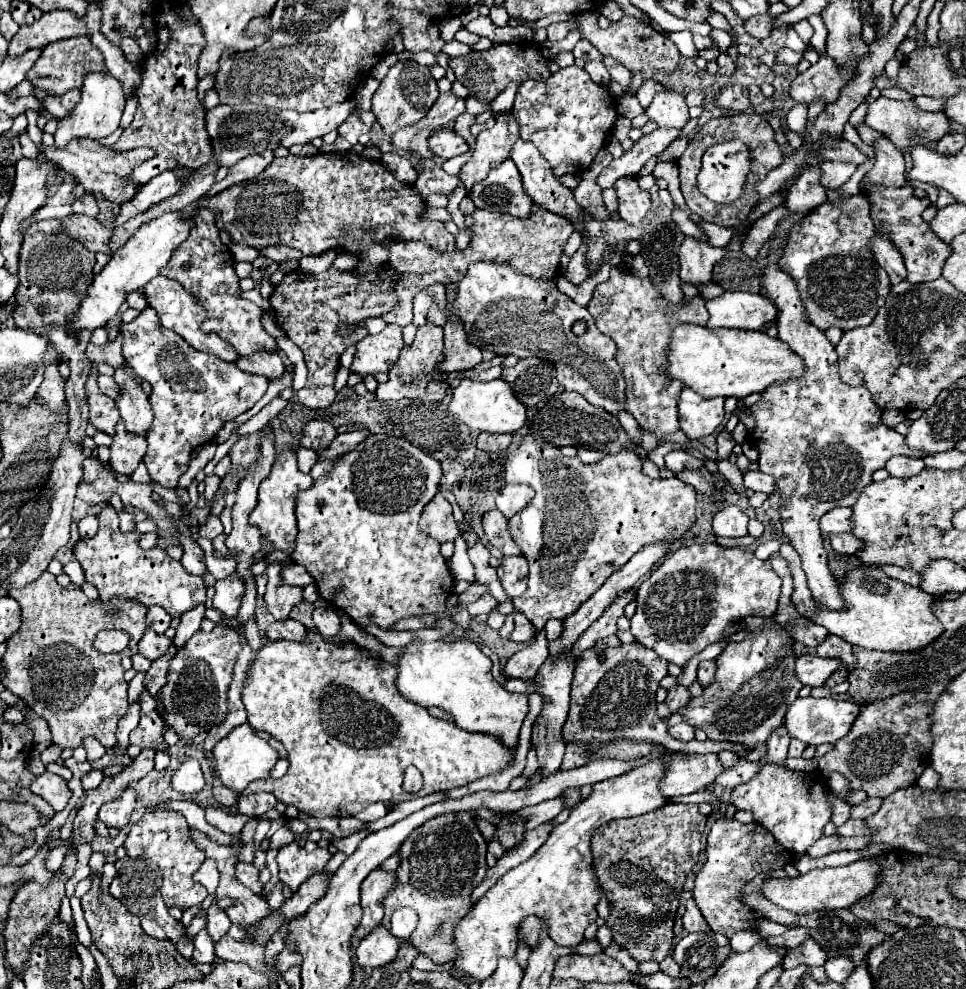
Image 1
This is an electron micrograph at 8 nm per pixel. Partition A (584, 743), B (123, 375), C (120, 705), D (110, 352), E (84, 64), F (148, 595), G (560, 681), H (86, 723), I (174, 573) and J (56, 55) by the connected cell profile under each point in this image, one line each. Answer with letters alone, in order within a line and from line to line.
A
B
C H
D
E J
F I
G

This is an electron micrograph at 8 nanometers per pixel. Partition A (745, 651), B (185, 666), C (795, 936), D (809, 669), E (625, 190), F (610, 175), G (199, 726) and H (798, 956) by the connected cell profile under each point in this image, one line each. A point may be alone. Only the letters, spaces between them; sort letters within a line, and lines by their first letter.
A
B G
C
D
E
F
H

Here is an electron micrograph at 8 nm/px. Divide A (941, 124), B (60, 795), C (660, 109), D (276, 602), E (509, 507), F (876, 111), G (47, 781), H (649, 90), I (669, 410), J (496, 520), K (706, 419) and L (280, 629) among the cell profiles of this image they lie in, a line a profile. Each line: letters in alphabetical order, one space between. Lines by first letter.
A F
B G
C
D
E
H
I
J
K
L

